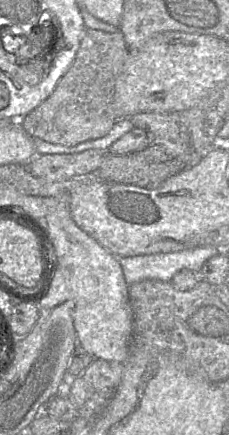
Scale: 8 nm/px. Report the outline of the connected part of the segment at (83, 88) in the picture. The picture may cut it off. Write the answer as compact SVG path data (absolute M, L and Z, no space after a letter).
M86 29L74 61L60 79L52 94L29 114L20 118L19 125L32 137L64 146L102 138L114 126L113 96L115 82L128 57L123 34Z

